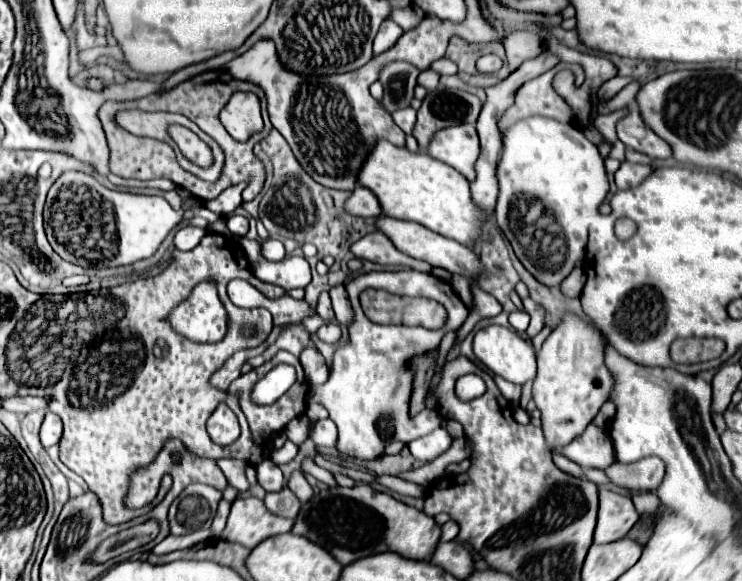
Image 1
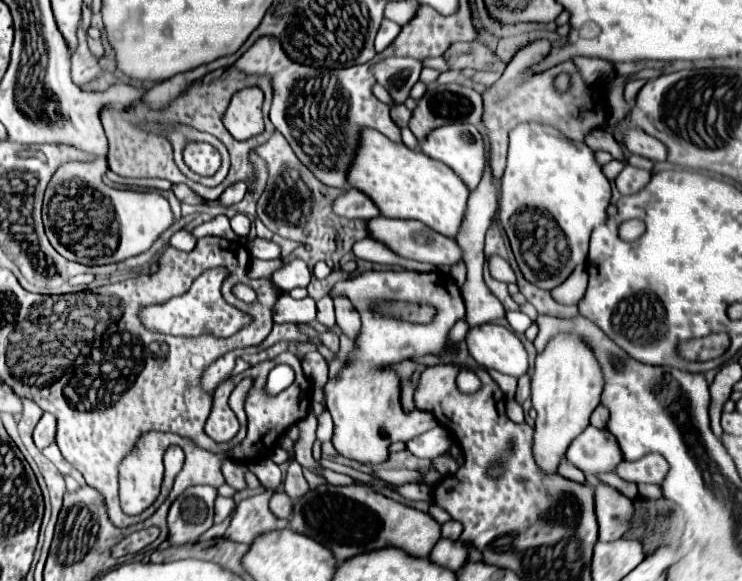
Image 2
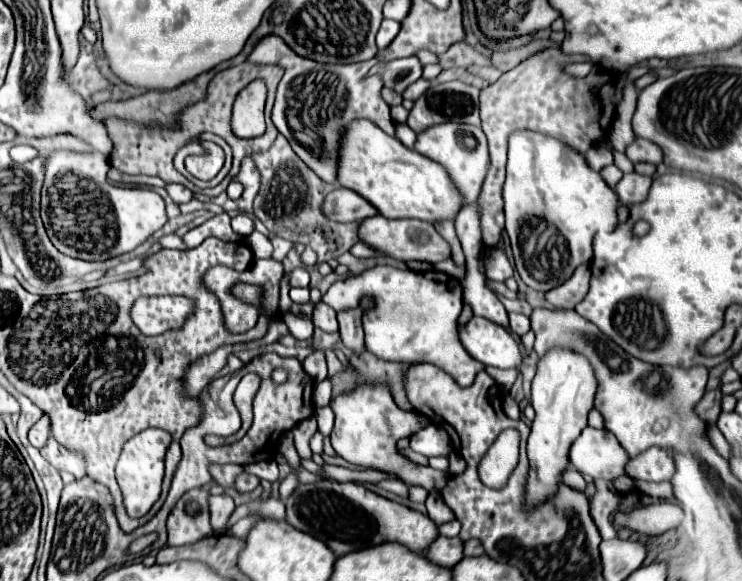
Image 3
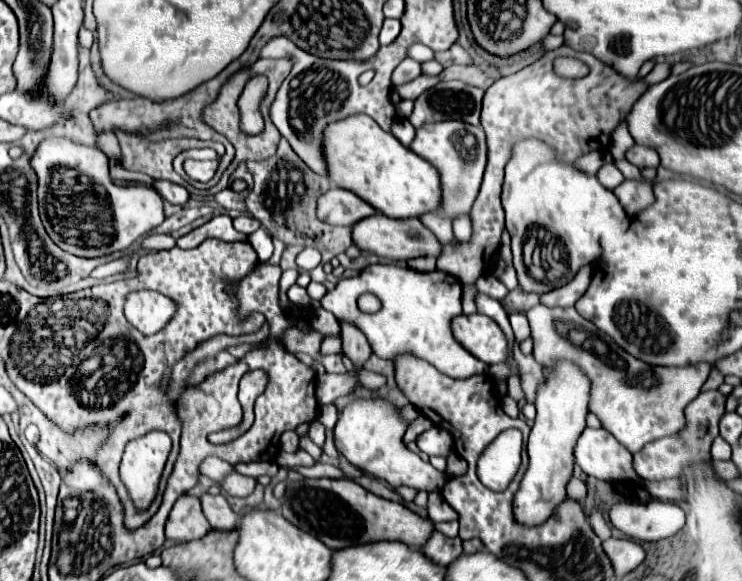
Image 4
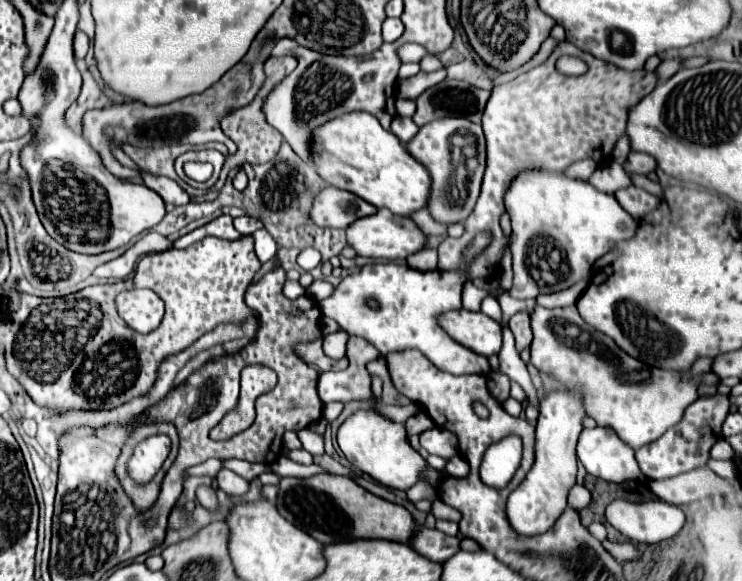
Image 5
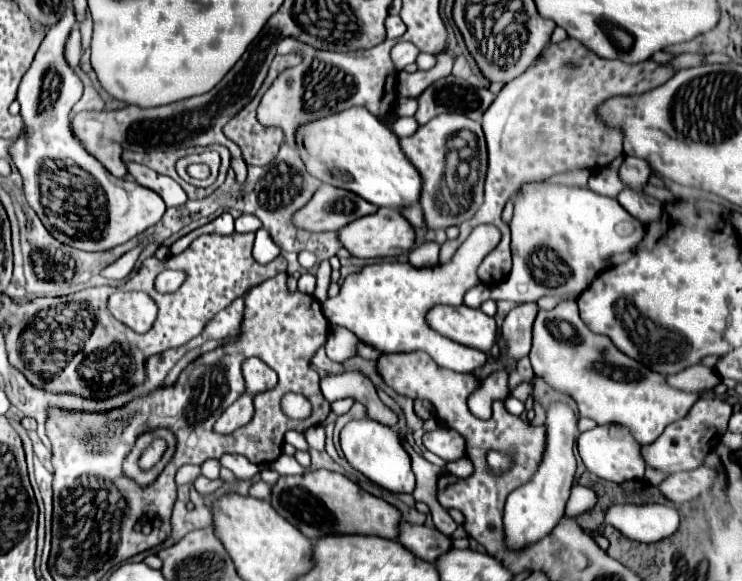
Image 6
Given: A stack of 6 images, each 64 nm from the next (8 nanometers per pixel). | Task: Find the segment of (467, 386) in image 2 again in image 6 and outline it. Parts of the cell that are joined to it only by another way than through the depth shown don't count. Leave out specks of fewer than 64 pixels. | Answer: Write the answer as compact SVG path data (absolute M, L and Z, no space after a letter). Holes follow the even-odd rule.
M480 224L446 264L436 264L432 268L414 268L410 262L368 264L358 274L350 274L344 280L336 298L322 302L324 316L330 324L342 324L354 332L358 340L364 340L368 346L372 344L372 348L383 354L422 350L442 368L454 372L474 372L486 362L486 354L440 336L426 324L424 314L436 304L460 306L464 294L480 284L476 268L486 254L498 246L498 242L500 230L492 224ZM370 418L352 420L340 432L340 444L342 444L342 450L344 450L344 456L346 456L348 464L354 470L362 472L368 480L372 480L374 484L382 486L388 492L412 494L414 472L410 468L410 456L404 450L404 446L400 444L400 438L398 438L396 430L392 430L388 426L382 426L380 422L374 422Z

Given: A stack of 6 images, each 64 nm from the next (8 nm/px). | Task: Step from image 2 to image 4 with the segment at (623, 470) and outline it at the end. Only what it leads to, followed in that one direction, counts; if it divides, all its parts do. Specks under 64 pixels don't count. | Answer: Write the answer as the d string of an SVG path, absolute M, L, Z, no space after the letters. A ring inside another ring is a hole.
M718 390L702 392L686 408L686 428L676 436L668 436L668 438L650 442L640 452L636 452L634 454L634 470L644 480L666 480L666 478L680 476L684 466L690 466L696 462L706 462L710 458L710 446L712 446L714 438L718 436L718 422L726 412L724 406L726 406L726 396L720 394Z

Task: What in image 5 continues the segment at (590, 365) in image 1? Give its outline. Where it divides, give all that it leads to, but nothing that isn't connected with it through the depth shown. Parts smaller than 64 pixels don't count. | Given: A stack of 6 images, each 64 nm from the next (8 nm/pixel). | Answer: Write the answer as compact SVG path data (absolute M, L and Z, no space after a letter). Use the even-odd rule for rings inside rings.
M572 390L550 392L542 400L536 426L536 462L506 504L508 522L520 536L544 534L566 510L568 490L576 484L576 440L582 432L582 418L584 408Z

